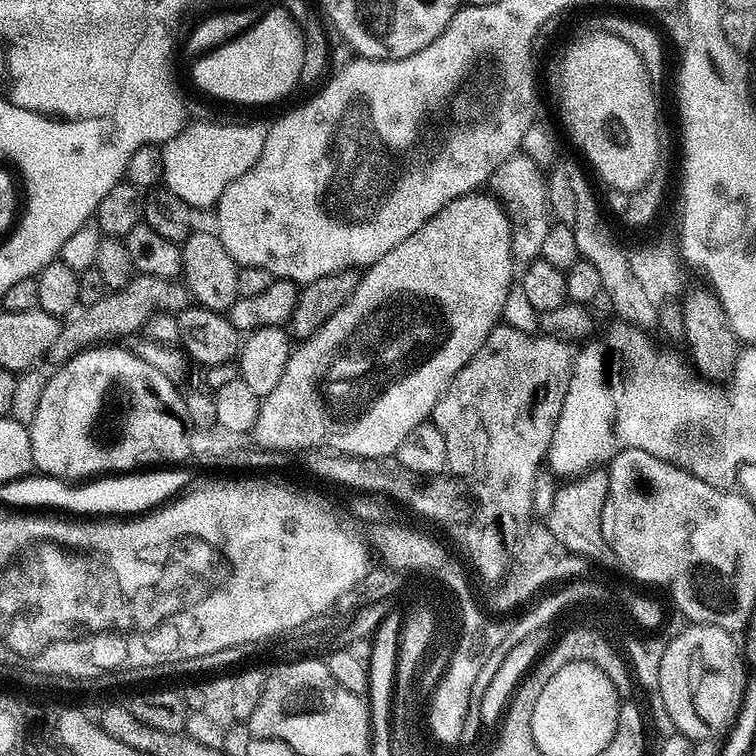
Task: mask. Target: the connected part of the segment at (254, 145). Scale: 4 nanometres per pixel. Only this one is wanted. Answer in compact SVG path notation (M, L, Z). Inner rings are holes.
M189 123L174 138L170 138L162 146L163 187L170 189L182 202L186 202L193 210L200 208L215 209L222 198L222 190L234 182L234 178L242 178L246 170L258 162L262 154L262 146L266 146L267 127L260 124L192 124Z

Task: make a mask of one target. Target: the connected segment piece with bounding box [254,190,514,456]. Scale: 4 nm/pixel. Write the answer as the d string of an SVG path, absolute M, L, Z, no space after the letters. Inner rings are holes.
M477 190L468 196L454 198L430 222L418 226L406 242L398 242L390 254L382 254L378 262L374 262L370 267L363 269L358 286L354 294L342 307L335 312L331 318L325 322L320 329L310 337L309 340L297 343L292 349L290 358L286 362L286 370L282 370L282 378L278 381L278 386L270 390L268 396L263 397L260 402L260 413L256 419L254 429L254 440L261 449L281 450L288 452L291 450L331 450L336 454L346 456L391 456L402 446L402 438L414 430L414 426L425 423L431 417L434 406L438 398L450 386L454 374L478 354L478 346L486 342L486 338L491 334L497 324L501 323L504 307L508 304L508 295L514 292L514 276L512 280L512 268L514 261L512 258L512 224L508 220L508 213L504 205L495 195L487 191Z

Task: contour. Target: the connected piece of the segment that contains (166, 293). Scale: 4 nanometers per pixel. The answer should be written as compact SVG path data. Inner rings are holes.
M133 275L132 280L128 283L128 287L123 292L109 292L107 296L102 298L102 302L98 302L95 306L83 309L77 320L69 319L67 323L61 327L58 338L54 338L54 346L50 346L47 359L53 360L53 365L59 366L65 364L71 356L77 356L83 352L85 348L93 347L99 342L110 342L114 336L121 338L132 333L139 333L143 329L144 323L151 316L157 314L179 314L181 310L189 307L190 297L187 288L179 279L167 280L166 278L154 278L153 276Z

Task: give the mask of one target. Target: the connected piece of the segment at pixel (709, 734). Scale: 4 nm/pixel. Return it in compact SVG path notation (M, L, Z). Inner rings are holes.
M689 623L687 626L682 628L680 634L669 639L668 645L666 646L666 652L662 656L661 665L659 667L658 686L660 687L660 690L658 693L658 700L660 700L661 706L664 707L665 714L672 719L672 724L676 727L673 729L675 729L679 735L684 736L693 742L698 740L714 740L723 737L725 733L731 729L732 725L736 723L736 713L739 712L742 703L742 692L738 687L738 680L736 684L736 652L738 652L738 645L736 645L731 638L730 632L722 630L713 624Z

